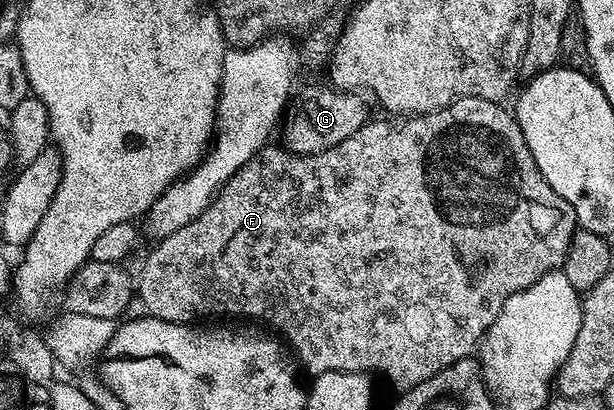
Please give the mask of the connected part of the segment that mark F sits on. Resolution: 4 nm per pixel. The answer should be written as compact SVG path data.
M465 96L459 100L452 101L450 104L445 104L443 108L435 108L433 112L410 114L405 118L386 118L390 120L371 119L364 126L360 126L360 130L356 130L356 134L352 134L352 138L344 138L344 142L340 142L323 152L314 153L311 156L298 156L295 152L286 151L285 147L282 146L277 146L278 148L273 148L273 146L261 148L248 162L244 162L244 166L240 166L240 170L236 170L236 174L232 174L232 178L228 178L226 185L216 193L214 200L198 218L188 222L188 226L180 226L180 230L176 230L176 234L168 234L168 238L159 240L153 245L154 249L147 254L146 261L143 262L138 276L136 272L136 296L139 301L142 299L142 304L146 307L143 308L145 315L155 316L164 322L185 325L201 321L198 320L201 316L210 316L213 312L231 312L234 316L247 316L250 320L263 320L264 323L271 324L275 328L273 331L287 345L289 345L288 343L291 344L289 347L292 349L297 363L305 371L307 368L310 374L320 372L364 372L375 374L374 372L383 372L398 387L398 390L416 386L420 382L432 378L432 374L440 374L440 370L467 359L481 344L482 336L488 330L488 326L492 326L492 322L496 322L496 314L499 308L502 307L503 302L512 294L522 292L528 286L535 284L545 272L551 271L555 267L554 252L558 255L558 258L565 257L566 251L570 248L570 239L576 231L576 221L572 206L568 202L564 202L564 198L560 198L560 194L556 194L556 190L552 190L552 186L548 186L544 174L540 174L540 166L536 166L536 158L532 158L532 150L528 150L528 142L524 142L524 134L520 130L518 121L514 119L513 111L509 107L502 107L506 106L503 106L496 100Z

